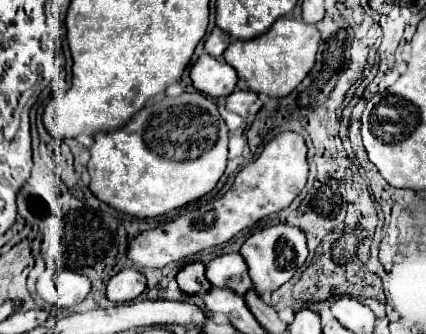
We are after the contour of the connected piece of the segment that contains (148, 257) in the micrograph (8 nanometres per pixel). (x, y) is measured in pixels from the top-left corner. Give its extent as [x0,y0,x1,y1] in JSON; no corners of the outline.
[128,134,308,268]

